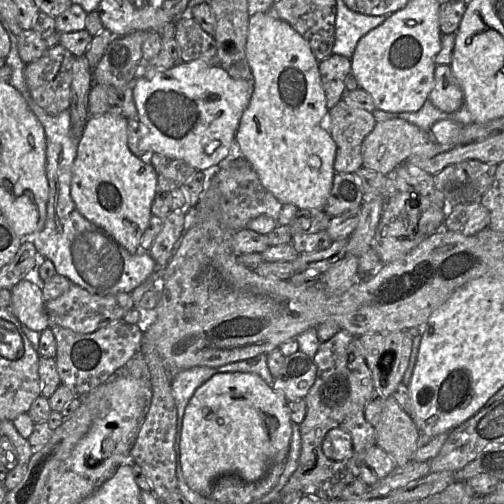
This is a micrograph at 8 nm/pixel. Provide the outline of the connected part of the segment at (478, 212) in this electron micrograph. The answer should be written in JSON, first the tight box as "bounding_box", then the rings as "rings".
{"bounding_box":[444,201,490,235],"rings":[[[470,201],[451,208],[445,218],[444,228],[463,235],[473,235],[488,228],[489,223],[490,213],[487,208],[480,201]]]}

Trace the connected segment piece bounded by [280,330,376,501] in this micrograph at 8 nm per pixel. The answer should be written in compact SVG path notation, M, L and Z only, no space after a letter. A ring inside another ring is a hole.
M340 330L329 340L320 343L313 360L317 373L315 382L305 397L307 412L300 424L301 451L298 467L281 489L280 497L299 490L304 495L329 501L339 498L344 487L359 478L361 462L368 450L376 444L375 427L364 417L364 407L374 387L358 336ZM333 428L341 428L350 433L353 446L350 458L334 461L325 456L322 443L327 432Z

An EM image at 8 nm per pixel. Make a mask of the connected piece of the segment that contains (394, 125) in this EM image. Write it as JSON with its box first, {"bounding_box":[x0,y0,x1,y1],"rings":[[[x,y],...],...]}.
{"bounding_box":[362,118,433,175],"rings":[[[394,118],[376,122],[362,144],[362,167],[387,175],[400,164],[406,163],[415,148],[429,141],[433,140],[428,132],[404,119]]]}

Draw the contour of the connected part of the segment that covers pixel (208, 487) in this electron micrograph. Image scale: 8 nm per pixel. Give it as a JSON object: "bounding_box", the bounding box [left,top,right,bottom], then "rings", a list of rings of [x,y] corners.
{"bounding_box":[180,372,292,497],"rings":[[[233,372],[215,374],[197,388],[184,412],[180,441],[180,461],[184,479],[192,490],[205,497],[210,496],[215,480],[225,474],[237,475],[248,482],[257,481],[266,474],[268,468],[273,462],[286,461],[290,449],[291,436],[292,420],[288,408],[288,400],[286,400],[282,393],[277,392],[259,375],[254,373]]]}

